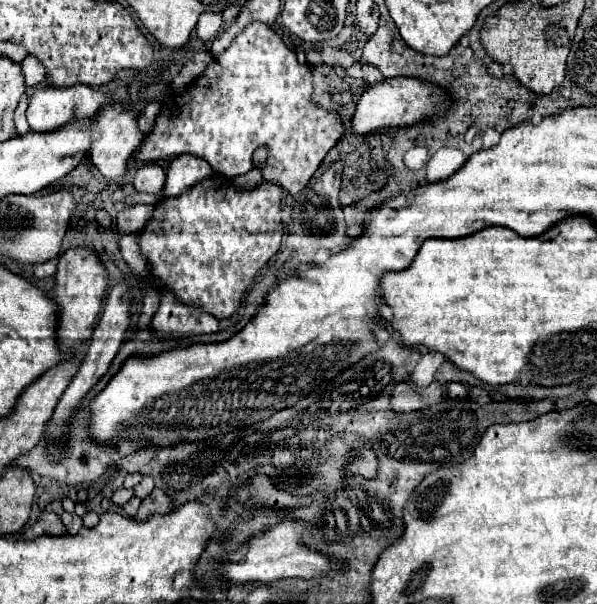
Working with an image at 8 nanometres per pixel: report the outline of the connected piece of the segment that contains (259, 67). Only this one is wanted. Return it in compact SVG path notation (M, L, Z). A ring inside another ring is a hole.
M263 23L247 25L229 45L229 49L219 55L205 73L197 79L195 87L187 87L179 95L175 93L159 111L157 121L139 149L133 153L135 159L173 159L181 153L191 153L205 159L215 171L225 177L243 175L253 169L253 151L259 145L269 147L269 157L263 163L265 181L281 185L289 193L299 193L319 163L327 155L327 151L339 141L343 135L341 119L335 111L313 107L311 103L313 77L305 65L299 65L295 53L281 41L281 37Z

